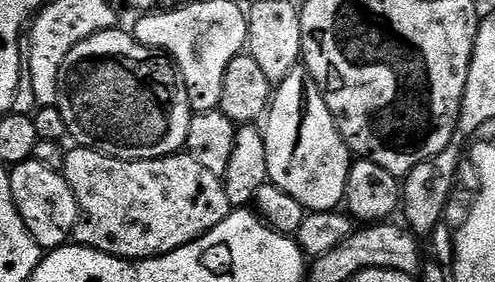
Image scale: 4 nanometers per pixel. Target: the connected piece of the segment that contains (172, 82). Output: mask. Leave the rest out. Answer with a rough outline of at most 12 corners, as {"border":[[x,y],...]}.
{"border":[[100,31],[62,61],[73,144],[119,159],[185,150],[171,55]]}

